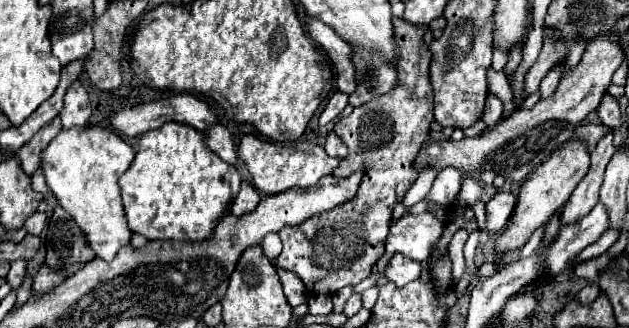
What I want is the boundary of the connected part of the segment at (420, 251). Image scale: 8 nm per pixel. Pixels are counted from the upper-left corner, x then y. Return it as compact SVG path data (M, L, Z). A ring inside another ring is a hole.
M428 211L412 215L404 213L400 219L390 221L390 231L385 245L385 254L377 261L377 274L371 274L368 279L354 285L354 293L362 293L374 287L379 276L384 276L384 269L395 253L402 253L414 261L426 261L432 245L440 239L444 225Z

